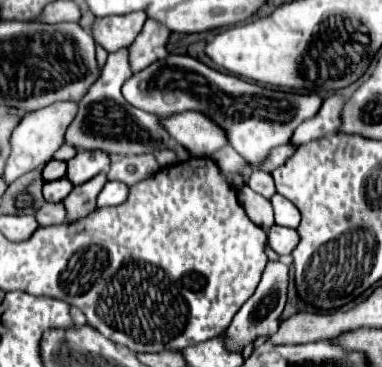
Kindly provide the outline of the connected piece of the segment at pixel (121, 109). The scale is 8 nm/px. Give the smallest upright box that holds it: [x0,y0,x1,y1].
[67,47,171,155]

